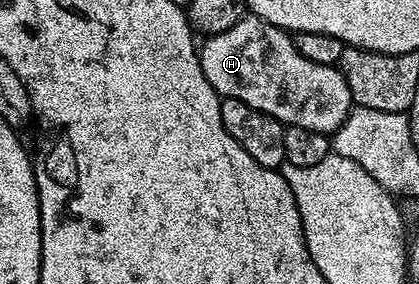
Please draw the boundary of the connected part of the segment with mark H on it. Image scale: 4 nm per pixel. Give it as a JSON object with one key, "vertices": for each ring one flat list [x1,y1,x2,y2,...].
{"vertices":[[245,17,237,21,222,35,206,36,207,44,198,48,201,69,207,74,209,85,223,99,240,99,253,109,266,115,272,115,278,123,287,127,313,129,324,133,333,133,350,113,353,106,349,85,344,83,343,76,335,67,319,67,317,61,305,61,301,53,295,51,294,38,279,27,271,27,269,21]]}

